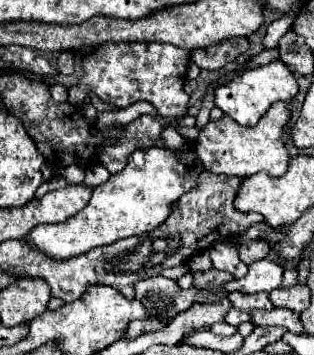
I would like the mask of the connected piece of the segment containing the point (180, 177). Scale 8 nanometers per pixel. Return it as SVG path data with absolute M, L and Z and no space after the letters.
M185 142L179 152L159 146L151 146L149 150L136 150L121 172L111 174L105 184L93 190L89 204L79 214L65 222L35 226L29 234L29 242L55 260L67 260L85 254L91 248L113 244L121 238L147 234L161 226L161 222L165 222L181 194L197 186L201 172L205 172L205 168L197 158L195 142Z

